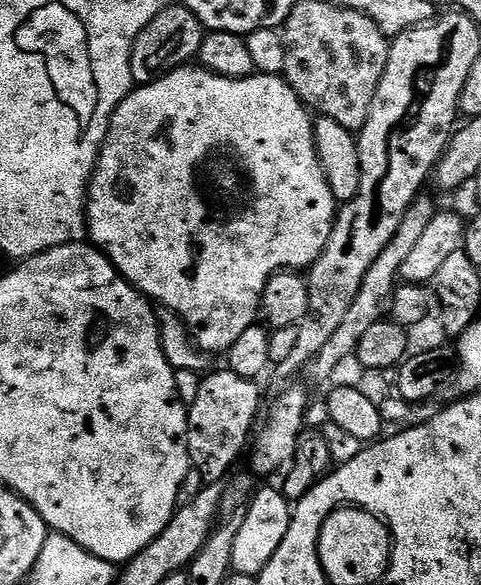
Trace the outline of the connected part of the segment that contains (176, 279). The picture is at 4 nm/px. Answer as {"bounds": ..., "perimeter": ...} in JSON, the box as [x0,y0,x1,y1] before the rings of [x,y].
{"bounds":[87,63,337,355],"perimeter":[[[188,63],[182,69],[174,69],[165,74],[161,79],[157,79],[148,85],[141,85],[132,88],[127,98],[113,111],[111,122],[107,128],[107,138],[103,140],[103,146],[99,152],[99,162],[95,165],[95,172],[91,174],[91,184],[89,186],[89,196],[87,198],[87,232],[89,234],[90,244],[94,245],[111,260],[115,265],[115,270],[119,272],[123,278],[131,285],[134,285],[144,297],[152,302],[158,303],[162,308],[170,309],[187,325],[187,330],[191,332],[195,339],[196,345],[202,352],[208,355],[226,354],[232,347],[233,343],[237,343],[239,336],[247,330],[250,325],[256,324],[257,321],[257,302],[263,296],[267,281],[280,271],[307,271],[314,265],[315,260],[321,255],[321,251],[325,247],[325,243],[329,243],[329,235],[331,228],[335,226],[335,218],[337,216],[337,202],[335,196],[329,191],[329,185],[323,174],[323,168],[319,162],[319,156],[315,150],[315,133],[313,130],[313,117],[306,105],[299,100],[299,96],[293,92],[291,86],[287,84],[282,76],[270,77],[268,73],[261,73],[254,77],[246,77],[245,79],[225,79],[211,73],[202,67],[196,67],[194,64]]]}

